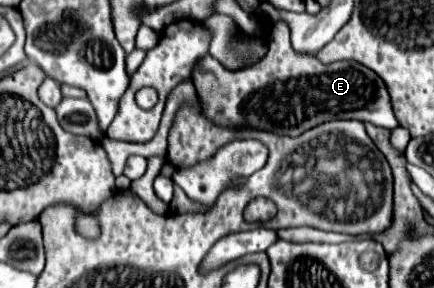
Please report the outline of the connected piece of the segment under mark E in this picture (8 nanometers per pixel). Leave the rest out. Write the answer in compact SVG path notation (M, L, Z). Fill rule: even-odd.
M278 20L270 32L268 54L260 64L246 70L228 70L216 58L206 54L192 70L198 96L204 100L204 112L226 126L252 126L276 132L280 136L298 136L316 124L328 120L354 118L372 122L388 130L398 128L392 100L384 80L358 62L322 64L314 54L302 54L292 48L290 28Z

